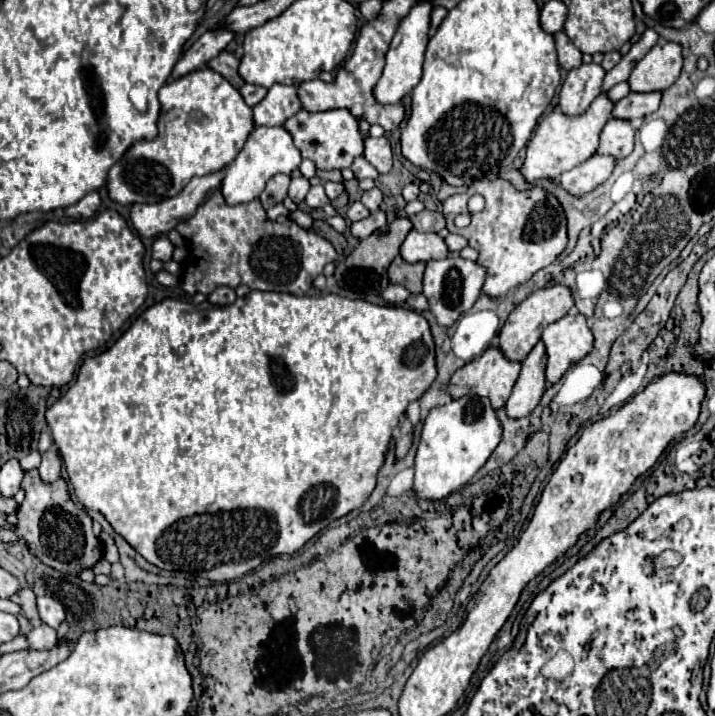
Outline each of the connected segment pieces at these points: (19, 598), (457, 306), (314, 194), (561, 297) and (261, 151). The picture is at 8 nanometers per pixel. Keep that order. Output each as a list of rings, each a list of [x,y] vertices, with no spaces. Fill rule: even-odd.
[[[23,588],[23,590],[15,592],[15,594],[11,596],[11,600],[21,606],[25,618],[29,618],[31,624],[39,624],[39,622],[41,622],[41,620],[39,620],[39,614],[37,614],[37,606],[35,606],[35,594],[33,594],[31,588]]]
[[[451,254],[445,260],[427,262],[423,294],[429,300],[429,310],[433,312],[437,322],[441,326],[453,326],[461,314],[471,310],[477,296],[481,294],[483,282],[485,282],[485,268],[477,266],[471,260],[463,260],[457,254]]]
[[[323,184],[313,186],[313,188],[309,190],[307,198],[305,198],[305,204],[307,204],[309,208],[323,208],[327,202],[329,202],[329,198],[327,198],[327,194],[325,194]]]
[[[555,284],[555,286],[547,286],[547,288],[539,288],[535,290],[529,298],[525,298],[507,318],[507,322],[503,324],[501,332],[499,332],[499,348],[503,350],[503,354],[509,358],[509,360],[525,360],[527,354],[533,350],[533,346],[539,342],[541,338],[541,332],[551,324],[551,322],[557,322],[559,318],[563,318],[571,306],[575,304],[573,300],[573,294],[567,286],[563,284]]]
[[[261,126],[261,128],[255,128],[249,134],[243,150],[227,166],[225,178],[221,182],[221,194],[223,194],[223,198],[225,198],[225,202],[229,206],[251,202],[251,200],[259,198],[259,194],[263,192],[263,188],[265,188],[269,178],[273,178],[279,172],[291,174],[293,170],[299,168],[299,164],[301,164],[301,154],[299,154],[299,150],[293,144],[291,134],[287,134],[287,130],[283,126],[273,126],[273,128]]]

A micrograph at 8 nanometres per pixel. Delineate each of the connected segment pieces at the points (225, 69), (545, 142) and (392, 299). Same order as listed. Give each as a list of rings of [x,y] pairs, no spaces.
[[[223,50],[221,56],[217,56],[217,58],[213,58],[211,62],[207,62],[207,66],[209,66],[211,70],[215,70],[217,74],[223,74],[223,76],[231,82],[231,86],[235,86],[235,88],[241,88],[241,86],[245,84],[243,78],[239,76],[239,72],[237,72],[239,60],[237,60],[231,52],[227,52],[227,50]]]
[[[605,94],[597,96],[593,100],[593,104],[587,108],[587,112],[577,118],[565,116],[559,108],[553,108],[553,112],[549,112],[547,116],[541,118],[541,122],[537,124],[535,136],[527,144],[527,156],[521,166],[523,180],[527,184],[533,184],[541,178],[557,182],[563,172],[567,172],[567,170],[583,164],[587,158],[591,158],[599,148],[599,134],[601,134],[605,122],[611,118],[611,110],[613,110],[613,102]]]
[[[391,284],[387,286],[387,290],[381,294],[381,298],[387,302],[387,304],[395,304],[395,306],[403,306],[405,300],[409,298],[409,290],[399,286],[399,284]]]

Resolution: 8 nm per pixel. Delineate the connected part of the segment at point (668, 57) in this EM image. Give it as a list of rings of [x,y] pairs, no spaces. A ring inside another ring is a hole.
[[[657,42],[629,76],[631,92],[663,92],[681,74],[683,56],[675,42]]]

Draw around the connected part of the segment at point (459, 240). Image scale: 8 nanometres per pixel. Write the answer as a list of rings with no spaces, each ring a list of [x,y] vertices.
[[[449,234],[449,236],[445,238],[445,244],[447,244],[449,252],[459,252],[461,248],[467,246],[467,240],[465,240],[463,236],[459,236],[459,234]]]

